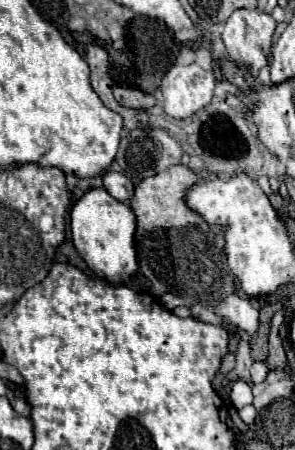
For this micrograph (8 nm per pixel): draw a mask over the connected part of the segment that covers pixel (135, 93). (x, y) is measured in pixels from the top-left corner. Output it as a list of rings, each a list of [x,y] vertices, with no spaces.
[[[116,86],[114,88],[114,98],[118,104],[126,106],[126,108],[142,108],[142,110],[148,110],[152,106],[156,106],[156,98],[152,94],[144,94],[136,88],[122,88],[122,86]]]

